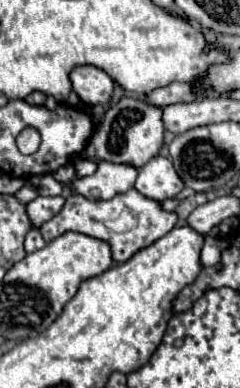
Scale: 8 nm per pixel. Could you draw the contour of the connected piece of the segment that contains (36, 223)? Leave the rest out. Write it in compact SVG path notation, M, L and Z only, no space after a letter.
M37 196L33 202L29 202L25 206L27 208L27 216L31 220L31 226L39 228L47 220L51 220L55 214L61 212L63 204L65 204L63 196Z

